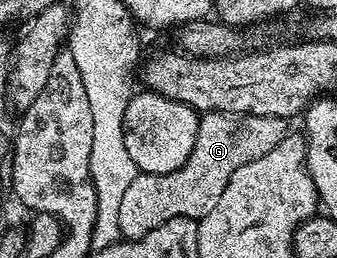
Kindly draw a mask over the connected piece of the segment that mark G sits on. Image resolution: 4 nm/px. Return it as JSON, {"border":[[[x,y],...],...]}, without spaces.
{"border":[[[207,111],[200,116],[198,125],[198,136],[195,137],[194,149],[186,163],[174,172],[166,175],[146,175],[139,173],[127,188],[127,193],[123,195],[123,201],[119,206],[119,227],[121,234],[126,240],[141,239],[151,229],[159,229],[167,221],[175,217],[187,217],[200,221],[204,215],[211,213],[215,205],[219,202],[219,197],[223,197],[223,189],[227,189],[227,181],[231,181],[231,173],[235,169],[247,165],[247,161],[255,161],[263,157],[263,153],[271,153],[275,145],[279,145],[287,134],[286,120],[275,117],[259,117],[258,115],[235,116],[228,115],[222,111]]]}

